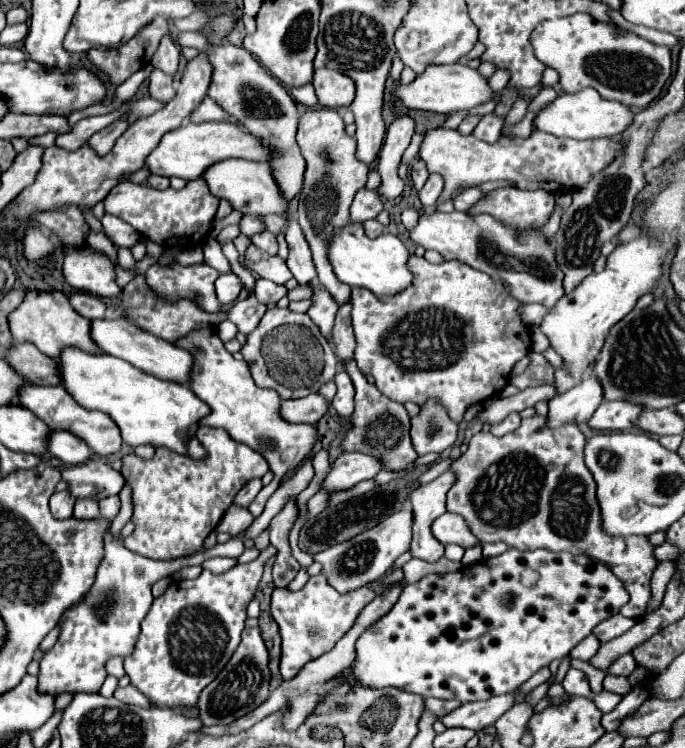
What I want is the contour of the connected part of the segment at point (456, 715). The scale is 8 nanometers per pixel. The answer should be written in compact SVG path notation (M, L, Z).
M514 690L510 694L496 696L490 700L466 702L466 704L458 706L456 710L452 710L450 714L446 714L442 718L442 722L446 728L472 728L476 732L484 730L484 728L492 726L516 702L518 694L520 694L520 690Z

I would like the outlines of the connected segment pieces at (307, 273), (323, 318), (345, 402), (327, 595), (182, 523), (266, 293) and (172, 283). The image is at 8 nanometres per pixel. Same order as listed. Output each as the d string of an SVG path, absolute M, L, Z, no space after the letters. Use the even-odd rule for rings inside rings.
M288 216L286 222L286 242L290 256L286 260L292 276L296 278L298 286L308 286L310 282L316 280L316 268L312 264L312 252L308 248L308 242L298 226L298 220L294 216Z
M310 284L310 288L314 290L314 296L312 296L314 306L306 314L320 328L324 338L332 344L332 324L334 324L334 316L336 316L338 304L336 304L336 300L332 300L332 296L324 288L320 288L316 284Z
M340 370L334 378L336 386L338 386L338 392L332 400L332 408L342 416L342 418L348 418L352 412L354 412L354 386L352 386L352 380L350 376Z
M322 574L312 576L302 590L288 590L288 588L274 588L270 612L274 622L280 628L282 638L282 658L280 658L280 674L284 680L294 678L298 670L318 658L320 654L334 648L334 644L348 632L354 624L358 612L374 598L376 594L368 588L358 588L356 592L336 592Z
M200 426L196 438L208 452L204 460L194 460L168 448L158 448L150 460L142 460L136 454L122 458L122 474L132 488L132 522L136 526L136 530L124 540L128 550L156 560L194 554L202 548L206 536L218 526L238 490L248 480L262 478L268 472L264 456L246 444L232 440L222 428ZM172 526L178 526L178 532L172 532Z
M256 280L256 288L254 288L254 296L262 302L262 304L276 304L282 296L286 296L286 286L278 286L272 284L268 280Z
M152 264L146 272L146 282L156 290L158 296L166 300L190 298L196 300L198 306L210 314L222 310L220 302L214 294L214 280L220 274L208 264L200 266L158 266Z

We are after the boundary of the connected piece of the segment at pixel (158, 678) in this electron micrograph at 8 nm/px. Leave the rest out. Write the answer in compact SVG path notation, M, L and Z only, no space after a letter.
M270 544L262 552L262 558L256 558L250 564L236 564L224 574L212 574L204 568L202 574L194 580L180 580L170 584L168 590L154 600L148 616L142 620L142 632L132 654L124 658L124 668L132 684L158 706L196 706L200 692L220 674L220 670L232 658L232 652L238 648L246 620L246 606L254 598L264 562L276 556L276 552L278 550Z

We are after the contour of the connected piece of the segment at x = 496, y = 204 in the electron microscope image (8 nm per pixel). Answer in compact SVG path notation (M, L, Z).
M502 188L490 192L470 210L470 214L492 214L514 230L526 230L544 226L554 204L554 194L544 190L528 192L520 188Z

